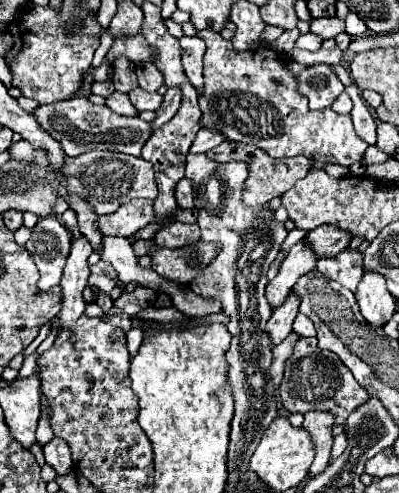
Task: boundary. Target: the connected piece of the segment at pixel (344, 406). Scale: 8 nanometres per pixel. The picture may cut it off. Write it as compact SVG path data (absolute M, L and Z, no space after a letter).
M301 338L295 344L293 356L285 364L285 376L279 386L279 396L283 406L289 412L309 412L309 410L327 410L335 414L335 424L345 424L347 416L367 402L369 394L363 386L357 384L349 368L329 350L321 350L317 346L317 338Z

